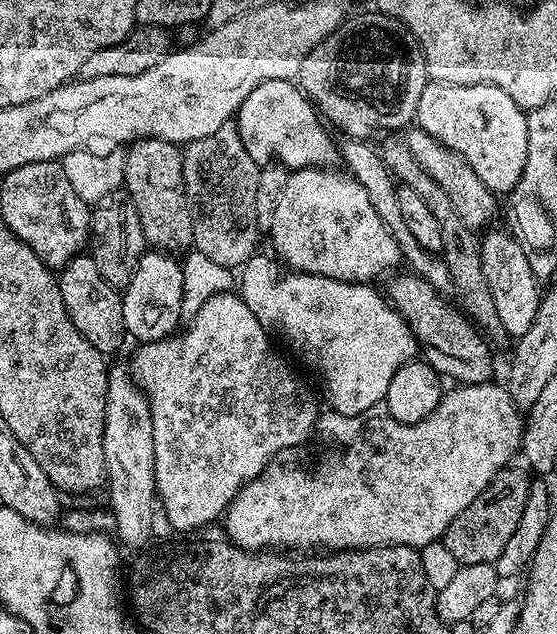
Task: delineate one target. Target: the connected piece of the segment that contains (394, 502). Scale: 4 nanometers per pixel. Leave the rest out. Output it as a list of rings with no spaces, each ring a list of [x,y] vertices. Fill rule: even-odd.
[[[487,383],[484,385],[458,385],[454,390],[443,392],[440,403],[420,423],[409,425],[400,423],[389,415],[381,415],[375,421],[367,420],[360,432],[354,434],[352,440],[339,457],[331,459],[327,465],[322,465],[313,473],[310,469],[299,467],[294,472],[294,551],[341,551],[343,549],[375,549],[377,545],[407,545],[421,550],[422,545],[441,542],[442,536],[448,531],[452,519],[492,483],[498,472],[511,464],[513,457],[519,456],[522,447],[523,414],[514,406],[510,390],[505,384]]]

